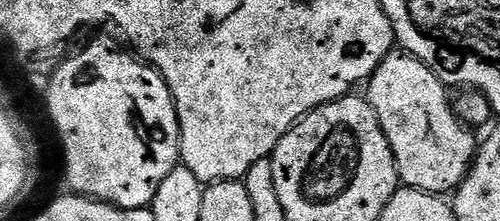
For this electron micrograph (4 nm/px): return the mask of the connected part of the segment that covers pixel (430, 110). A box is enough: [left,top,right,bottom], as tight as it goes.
[366,50,478,193]

